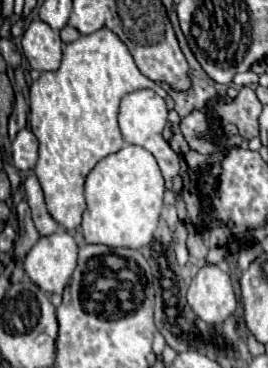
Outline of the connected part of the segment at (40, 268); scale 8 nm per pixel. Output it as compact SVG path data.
M67 231L41 237L25 257L29 279L45 293L63 293L77 265L77 243Z

